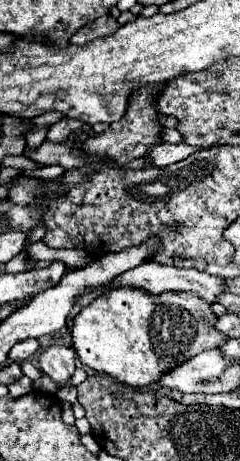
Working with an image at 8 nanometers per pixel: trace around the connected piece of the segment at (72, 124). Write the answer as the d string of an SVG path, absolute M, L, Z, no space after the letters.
M64 116L62 120L58 120L58 122L48 130L48 140L52 140L52 142L64 142L70 132L74 132L74 130L78 130L78 128L82 128L82 126L84 126L82 120Z

